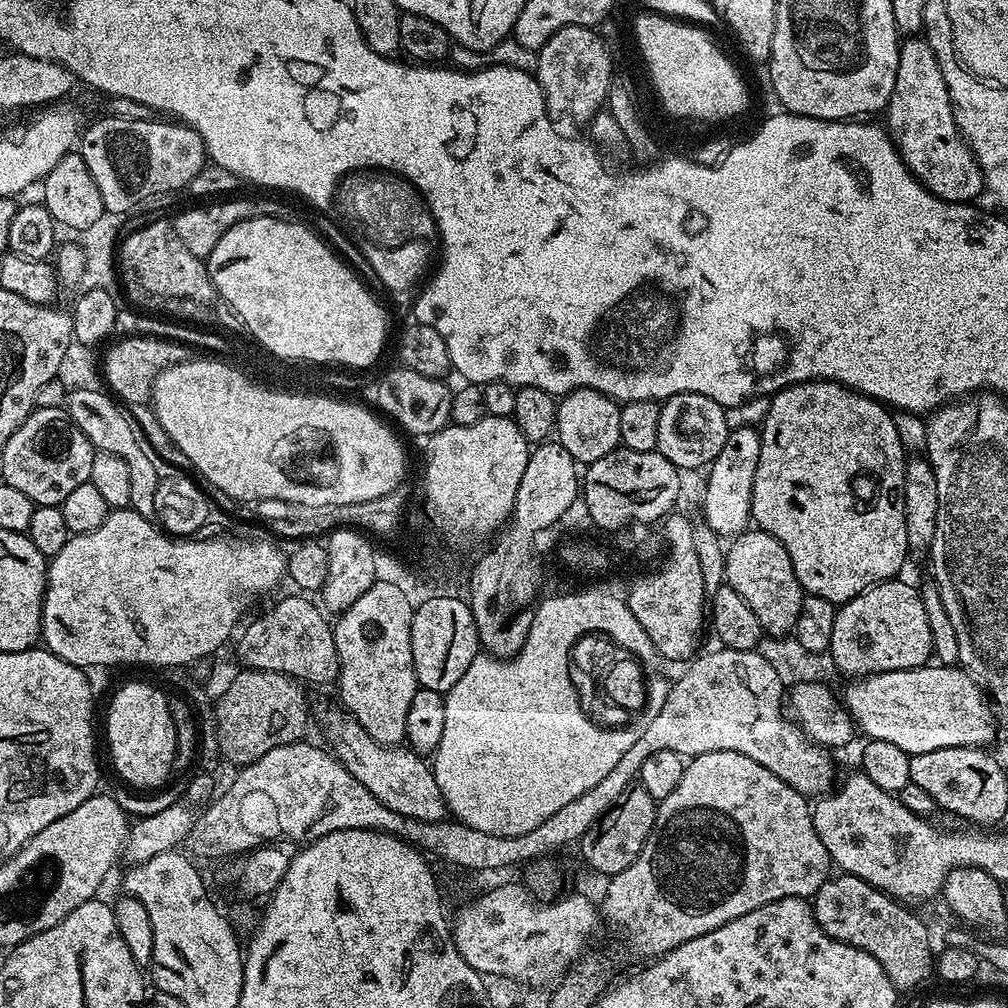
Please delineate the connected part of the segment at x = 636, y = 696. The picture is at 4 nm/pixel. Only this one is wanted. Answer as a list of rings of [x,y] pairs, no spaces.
[[[592,628],[592,630],[584,630],[576,636],[572,636],[572,644],[568,644],[568,652],[564,652],[564,668],[568,668],[568,677],[570,679],[569,684],[572,684],[572,693],[576,694],[576,708],[580,708],[580,716],[582,716],[582,710],[586,714],[586,718],[599,718],[602,721],[602,714],[598,710],[598,672],[602,674],[608,674],[610,666],[600,666],[600,664],[630,664],[632,672],[628,674],[618,674],[618,682],[614,684],[614,688],[610,688],[612,696],[614,696],[614,702],[620,702],[620,710],[616,716],[624,716],[628,713],[629,706],[638,706],[642,702],[642,684],[640,684],[640,674],[638,674],[638,668],[626,658],[626,652],[622,652],[610,636],[604,634],[603,629]]]

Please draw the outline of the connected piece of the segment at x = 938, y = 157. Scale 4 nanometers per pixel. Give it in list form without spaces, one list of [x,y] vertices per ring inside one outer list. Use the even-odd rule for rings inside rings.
[[[908,38],[900,45],[900,61],[896,71],[896,81],[886,109],[886,117],[888,116],[886,128],[891,135],[892,143],[896,145],[904,160],[904,165],[910,169],[912,177],[923,188],[930,190],[930,194],[942,198],[947,204],[966,204],[975,201],[977,199],[975,196],[980,191],[982,193],[985,191],[986,181],[976,156],[956,124],[946,78],[942,78],[942,70],[936,61],[936,48],[920,39]]]

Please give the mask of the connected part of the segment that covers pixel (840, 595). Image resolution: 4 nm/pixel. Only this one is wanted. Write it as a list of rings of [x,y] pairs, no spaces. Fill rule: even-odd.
[[[807,380],[801,384],[791,384],[781,392],[775,393],[767,401],[768,413],[764,416],[764,425],[759,425],[760,453],[758,454],[758,470],[754,474],[754,490],[752,491],[752,520],[761,532],[770,534],[782,542],[786,554],[790,554],[790,562],[794,566],[794,574],[798,574],[798,582],[805,593],[818,598],[826,598],[834,605],[845,604],[862,594],[867,588],[881,584],[901,575],[900,567],[908,560],[908,543],[906,542],[906,514],[904,513],[904,444],[900,441],[900,432],[892,421],[893,413],[879,400],[872,400],[853,388],[848,388],[837,380]]]

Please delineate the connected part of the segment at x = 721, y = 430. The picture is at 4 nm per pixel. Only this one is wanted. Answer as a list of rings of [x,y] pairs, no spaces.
[[[674,394],[669,400],[660,404],[660,414],[658,416],[658,442],[656,451],[671,462],[675,468],[687,470],[687,468],[700,468],[711,465],[712,460],[722,450],[730,431],[728,424],[729,413],[714,398],[706,398],[706,394]]]

